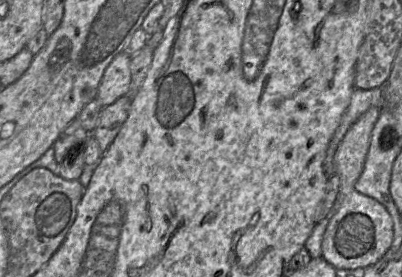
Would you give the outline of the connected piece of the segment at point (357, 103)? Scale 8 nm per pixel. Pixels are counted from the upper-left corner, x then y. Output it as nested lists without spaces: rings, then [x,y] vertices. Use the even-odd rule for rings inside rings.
[[[382,88],[370,90],[356,89],[354,98],[344,112],[340,124],[337,127],[327,149],[324,161],[324,170],[327,177],[335,175],[335,154],[349,128],[370,108],[381,106]]]

